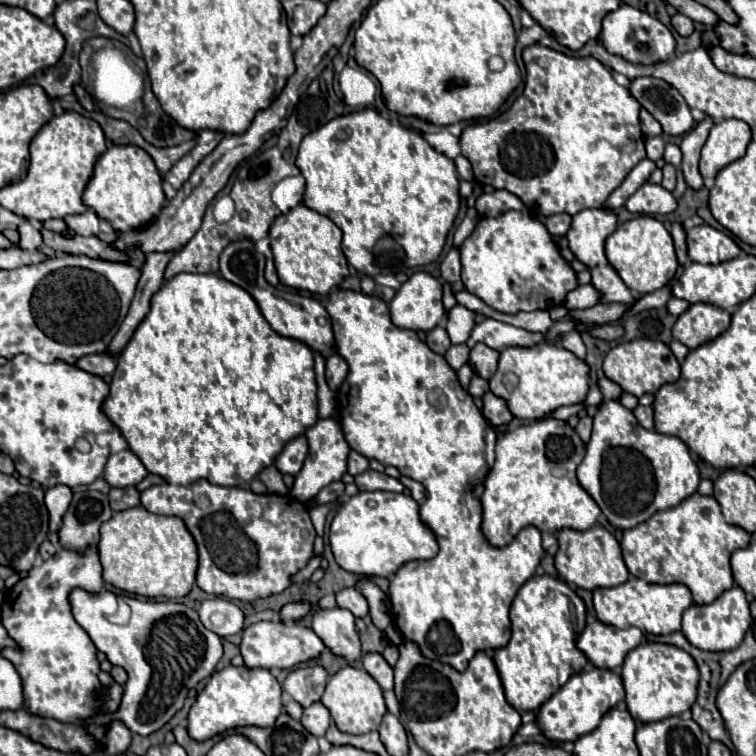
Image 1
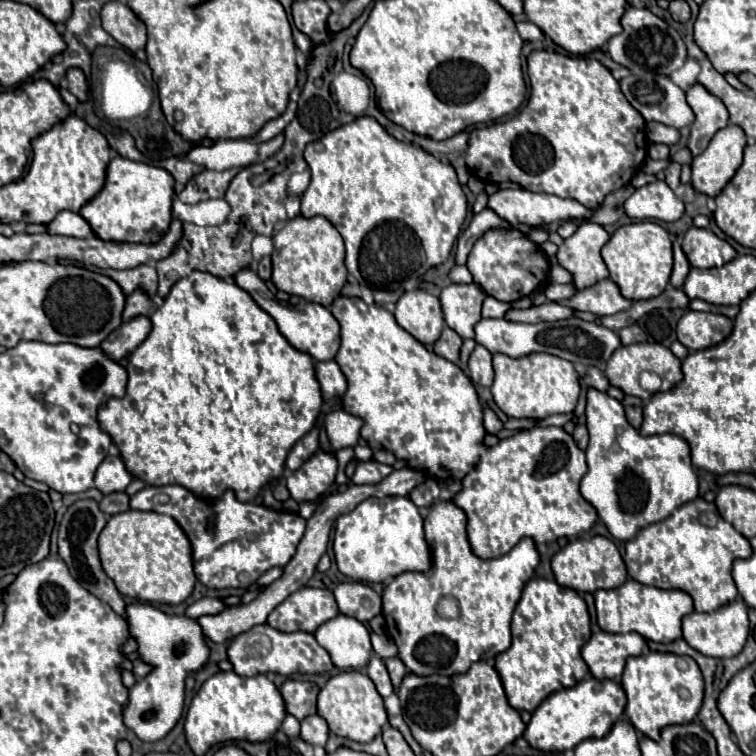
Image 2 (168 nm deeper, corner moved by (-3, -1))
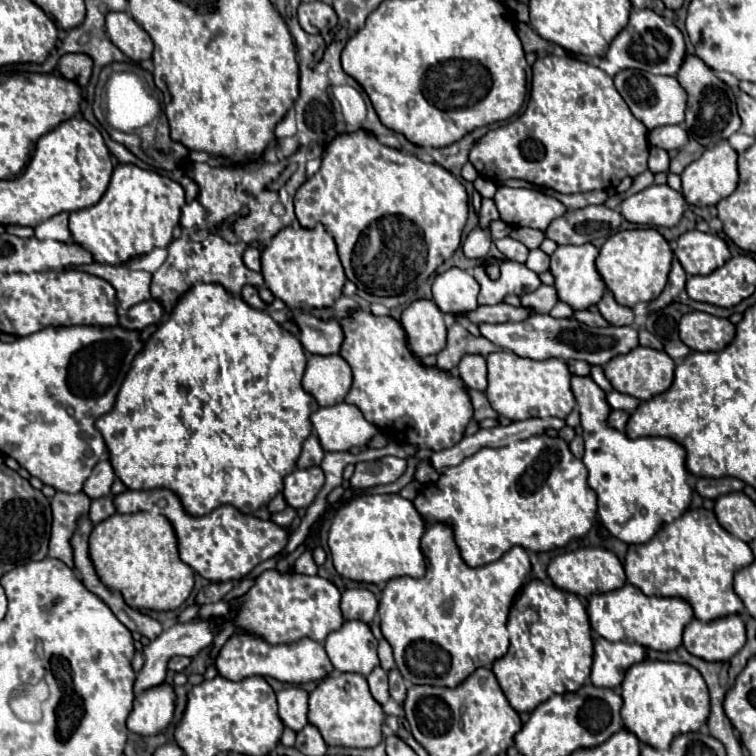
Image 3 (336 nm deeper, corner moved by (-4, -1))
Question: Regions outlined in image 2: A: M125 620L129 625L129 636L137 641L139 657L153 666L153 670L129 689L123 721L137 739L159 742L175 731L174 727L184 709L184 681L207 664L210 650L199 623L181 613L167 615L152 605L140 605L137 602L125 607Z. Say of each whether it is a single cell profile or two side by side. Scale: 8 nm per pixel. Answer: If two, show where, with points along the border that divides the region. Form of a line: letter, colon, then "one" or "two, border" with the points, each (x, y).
A: one

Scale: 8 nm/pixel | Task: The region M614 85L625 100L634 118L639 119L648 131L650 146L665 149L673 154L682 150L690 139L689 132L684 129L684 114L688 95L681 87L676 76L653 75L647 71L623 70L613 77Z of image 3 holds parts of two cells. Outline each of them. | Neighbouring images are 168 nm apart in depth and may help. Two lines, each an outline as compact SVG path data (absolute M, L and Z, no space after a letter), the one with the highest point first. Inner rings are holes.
M623 70L613 77L614 85L625 100L634 118L639 119L645 125L646 131L657 130L657 127L665 125L684 124L688 95L681 87L676 76L653 75L647 71Z
M665 125L657 127L657 130L648 132L650 146L665 149L671 154L682 150L689 139L689 132L679 125Z

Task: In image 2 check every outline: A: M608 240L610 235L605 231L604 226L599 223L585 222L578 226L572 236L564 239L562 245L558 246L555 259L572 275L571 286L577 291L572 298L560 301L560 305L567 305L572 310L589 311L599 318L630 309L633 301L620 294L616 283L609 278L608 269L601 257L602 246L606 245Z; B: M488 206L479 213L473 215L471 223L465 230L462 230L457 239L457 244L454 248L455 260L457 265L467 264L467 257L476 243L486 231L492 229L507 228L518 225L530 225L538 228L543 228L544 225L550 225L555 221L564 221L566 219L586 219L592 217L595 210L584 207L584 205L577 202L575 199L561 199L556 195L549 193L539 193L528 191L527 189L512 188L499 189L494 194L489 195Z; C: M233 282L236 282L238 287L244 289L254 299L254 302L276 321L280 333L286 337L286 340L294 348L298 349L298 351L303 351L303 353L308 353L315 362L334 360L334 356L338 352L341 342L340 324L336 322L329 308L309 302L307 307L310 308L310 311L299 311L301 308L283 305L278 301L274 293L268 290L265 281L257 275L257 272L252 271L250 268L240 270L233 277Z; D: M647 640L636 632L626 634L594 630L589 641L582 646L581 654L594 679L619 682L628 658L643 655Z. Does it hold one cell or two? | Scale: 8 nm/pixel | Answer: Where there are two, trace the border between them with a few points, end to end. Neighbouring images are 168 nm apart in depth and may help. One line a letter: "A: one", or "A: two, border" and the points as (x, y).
A: two, border (608, 278), (601, 278), (592, 286), (577, 292)
B: two, border (487, 207), (491, 208), (509, 225)
C: one
D: one

